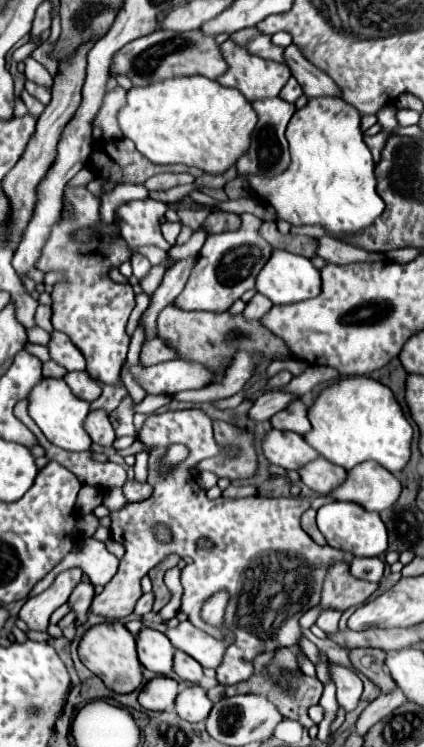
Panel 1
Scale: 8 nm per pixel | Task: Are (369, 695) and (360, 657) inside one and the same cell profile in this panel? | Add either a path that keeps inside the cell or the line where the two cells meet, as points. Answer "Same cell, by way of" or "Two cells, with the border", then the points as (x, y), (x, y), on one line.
Two cells, with the border (358, 673), (366, 676), (368, 680), (372, 680), (372, 682), (374, 682), (376, 686), (380, 687), (380, 690)

